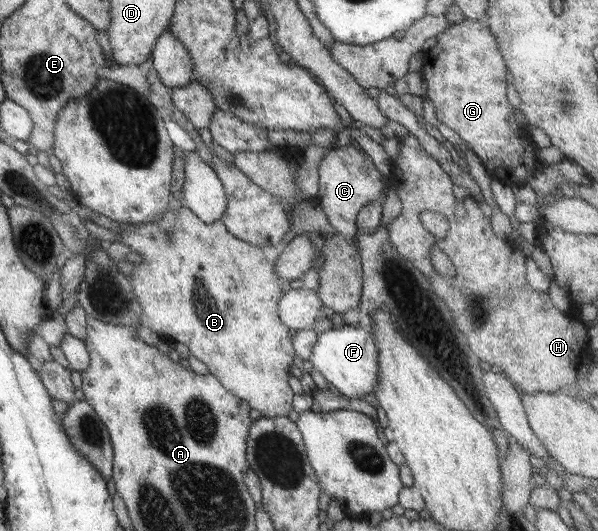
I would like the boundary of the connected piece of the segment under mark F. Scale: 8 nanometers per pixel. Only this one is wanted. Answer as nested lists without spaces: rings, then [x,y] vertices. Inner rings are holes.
[[[343,325],[340,328],[331,328],[318,333],[308,361],[323,375],[332,390],[347,398],[371,397],[373,386],[379,378],[377,347],[375,347],[372,334],[358,325],[355,327]]]

